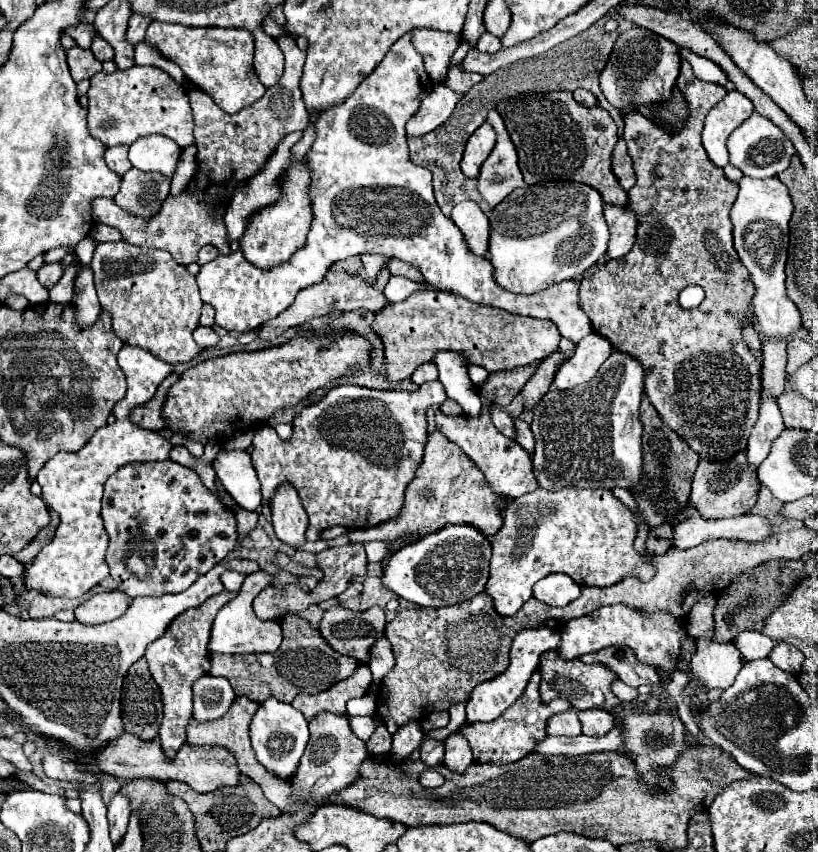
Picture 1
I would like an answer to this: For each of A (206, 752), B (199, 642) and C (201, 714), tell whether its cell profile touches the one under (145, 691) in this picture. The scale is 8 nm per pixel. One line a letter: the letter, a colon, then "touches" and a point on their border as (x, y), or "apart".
A: touches (138, 736)
B: touches (159, 690)
C: apart

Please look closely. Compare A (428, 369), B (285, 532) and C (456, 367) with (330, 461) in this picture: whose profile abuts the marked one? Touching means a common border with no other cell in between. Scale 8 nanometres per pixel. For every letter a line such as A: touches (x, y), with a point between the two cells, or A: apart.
A: touches (426, 381)
B: touches (300, 501)
C: touches (443, 387)

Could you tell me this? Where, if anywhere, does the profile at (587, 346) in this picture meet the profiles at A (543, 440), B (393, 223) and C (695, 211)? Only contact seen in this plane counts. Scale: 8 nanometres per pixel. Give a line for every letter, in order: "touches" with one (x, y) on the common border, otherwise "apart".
A: touches (588, 380)
B: touches (584, 337)
C: touches (605, 338)

